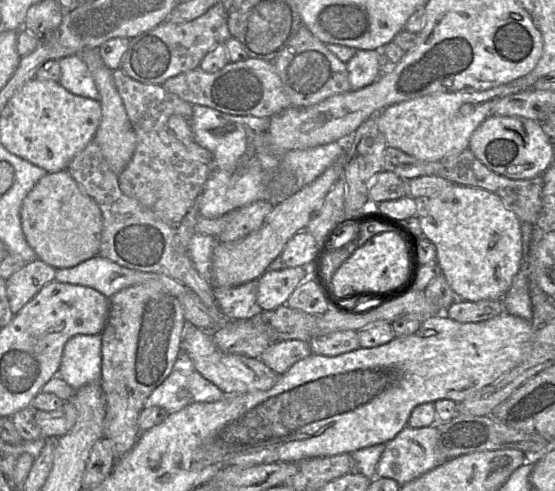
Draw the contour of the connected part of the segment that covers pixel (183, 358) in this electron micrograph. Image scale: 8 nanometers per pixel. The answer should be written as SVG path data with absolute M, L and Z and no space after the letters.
M180 354L171 373L149 395L144 408L159 406L168 414L196 402L216 402L223 392L195 369L186 354Z

